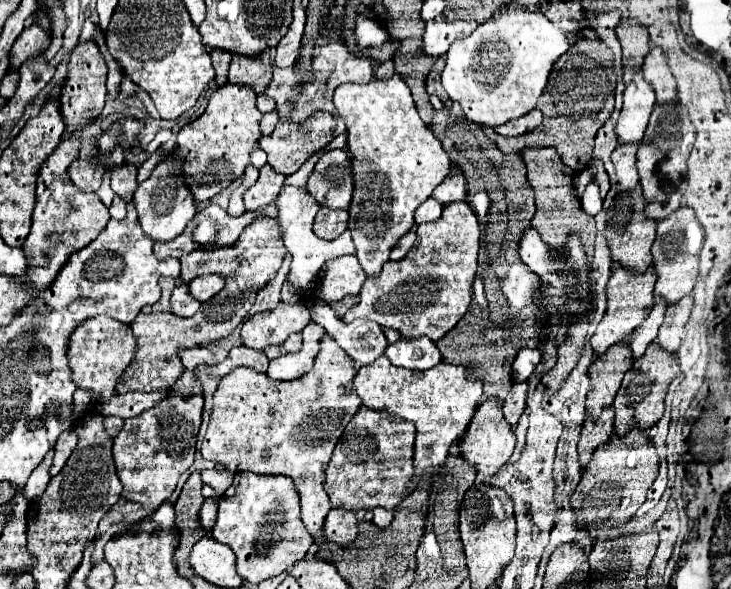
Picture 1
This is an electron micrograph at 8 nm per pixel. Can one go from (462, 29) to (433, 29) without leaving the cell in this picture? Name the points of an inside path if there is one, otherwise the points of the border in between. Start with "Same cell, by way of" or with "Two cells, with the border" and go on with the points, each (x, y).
Same cell, by way of (448, 29)

